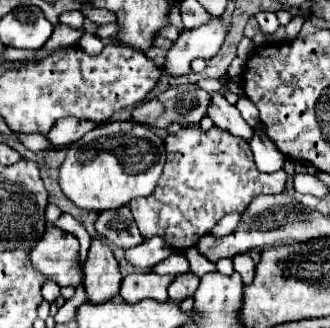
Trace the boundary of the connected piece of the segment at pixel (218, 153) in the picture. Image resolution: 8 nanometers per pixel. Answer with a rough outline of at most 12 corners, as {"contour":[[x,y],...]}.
{"contour":[[218,127],[164,139],[156,189],[132,199],[144,239],[178,251],[284,169],[256,169],[250,145]]}

